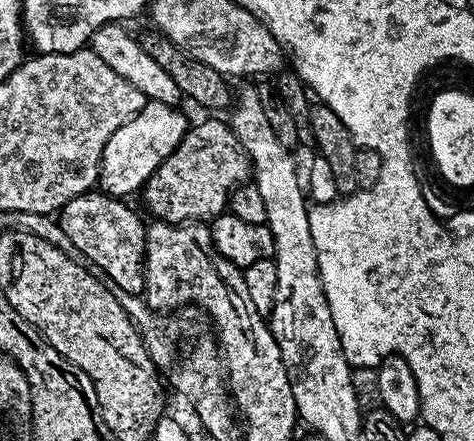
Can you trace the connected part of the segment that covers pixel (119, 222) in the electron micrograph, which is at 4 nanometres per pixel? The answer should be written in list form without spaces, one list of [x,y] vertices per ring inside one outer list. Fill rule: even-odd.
[[[102,190],[86,191],[65,203],[58,212],[60,230],[69,244],[89,265],[94,264],[98,271],[117,291],[123,295],[139,297],[143,290],[143,268],[146,256],[146,226],[139,216],[126,206],[126,202],[114,198]]]

